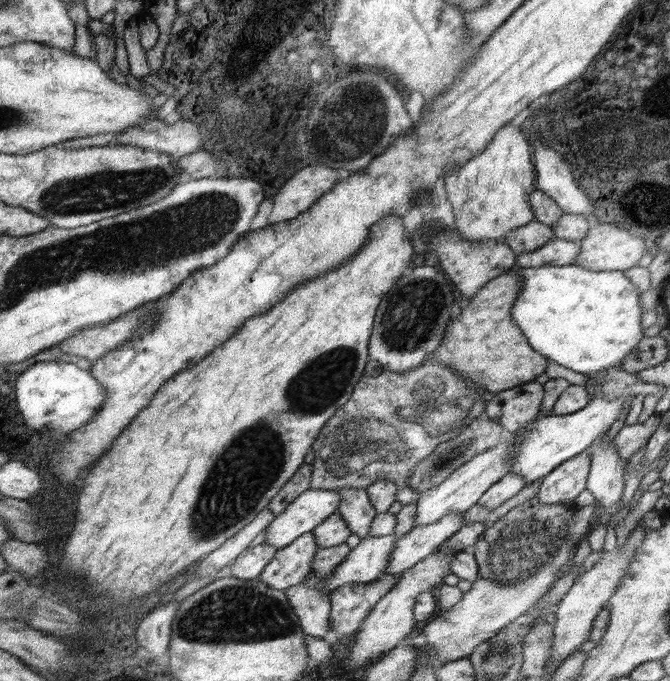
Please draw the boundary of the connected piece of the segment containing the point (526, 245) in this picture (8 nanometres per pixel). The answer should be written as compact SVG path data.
M532 220L526 226L516 228L512 233L507 235L506 244L515 254L522 252L534 252L542 248L554 238L554 232L551 226Z

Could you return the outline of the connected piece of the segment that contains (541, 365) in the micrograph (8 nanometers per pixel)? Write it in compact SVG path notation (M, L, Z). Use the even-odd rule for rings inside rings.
M516 271L490 280L474 296L470 296L469 303L464 309L460 310L460 315L452 318L452 326L448 326L448 329L444 330L444 337L439 348L436 348L435 352L429 355L429 360L424 360L420 365L426 364L426 362L434 362L434 360L438 363L444 363L452 371L462 373L467 378L467 384L480 385L480 387L484 387L484 389L493 393L535 381L538 376L546 372L548 357L538 353L528 343L526 335L512 319L512 306L514 306L518 294L520 294L520 275Z

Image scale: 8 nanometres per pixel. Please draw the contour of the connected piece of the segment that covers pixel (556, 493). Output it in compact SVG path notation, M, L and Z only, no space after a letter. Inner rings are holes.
M584 450L552 470L547 477L542 477L537 494L540 502L563 504L573 501L586 488L590 466L590 452Z

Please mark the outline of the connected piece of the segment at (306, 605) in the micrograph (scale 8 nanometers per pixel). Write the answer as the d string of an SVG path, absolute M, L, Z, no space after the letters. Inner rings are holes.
M305 584L291 586L286 594L303 631L309 636L323 639L331 630L329 596L322 591L307 588Z

